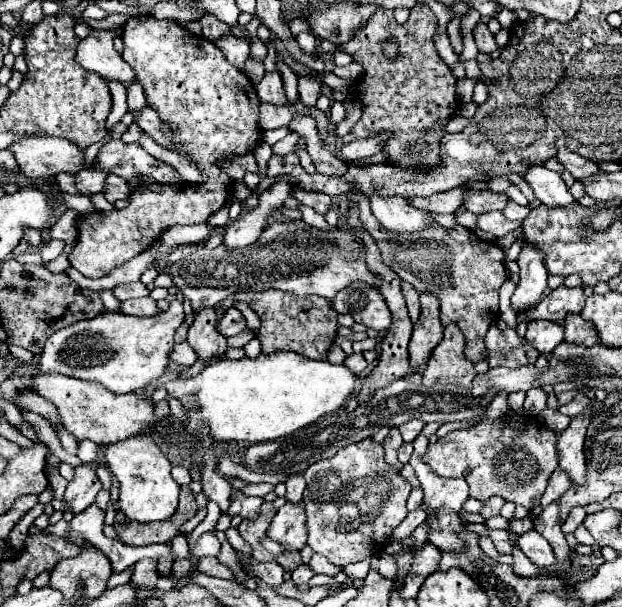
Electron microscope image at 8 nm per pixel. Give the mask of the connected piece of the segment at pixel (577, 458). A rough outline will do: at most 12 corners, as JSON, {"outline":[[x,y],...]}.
{"outline":[[572,418],[558,434],[560,470],[586,482],[584,438],[590,418]]}

